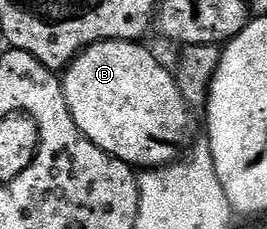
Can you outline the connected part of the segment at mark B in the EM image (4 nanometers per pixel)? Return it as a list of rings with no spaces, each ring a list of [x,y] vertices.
[[[141,41],[97,42],[95,46],[89,46],[74,57],[61,75],[62,91],[68,100],[68,112],[72,112],[72,120],[76,120],[76,128],[80,128],[92,144],[135,168],[170,166],[179,161],[187,149],[191,107],[182,95],[177,77],[171,71],[169,74],[161,60],[142,45],[146,44]]]

